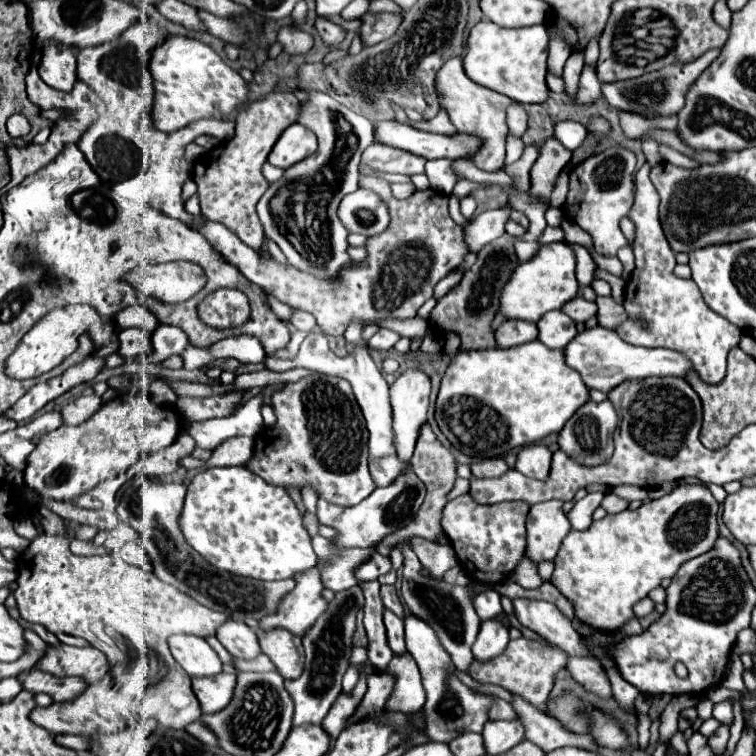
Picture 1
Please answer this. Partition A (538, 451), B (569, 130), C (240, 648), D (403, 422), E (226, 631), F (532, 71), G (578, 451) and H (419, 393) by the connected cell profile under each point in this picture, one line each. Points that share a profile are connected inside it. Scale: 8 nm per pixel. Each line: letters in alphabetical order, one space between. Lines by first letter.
A
B
C E
D H
F
G

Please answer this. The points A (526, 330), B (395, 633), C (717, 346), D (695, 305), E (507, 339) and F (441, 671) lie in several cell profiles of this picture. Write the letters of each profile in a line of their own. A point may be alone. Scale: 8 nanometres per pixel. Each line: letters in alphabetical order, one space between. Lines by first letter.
A E
B
C D
F

